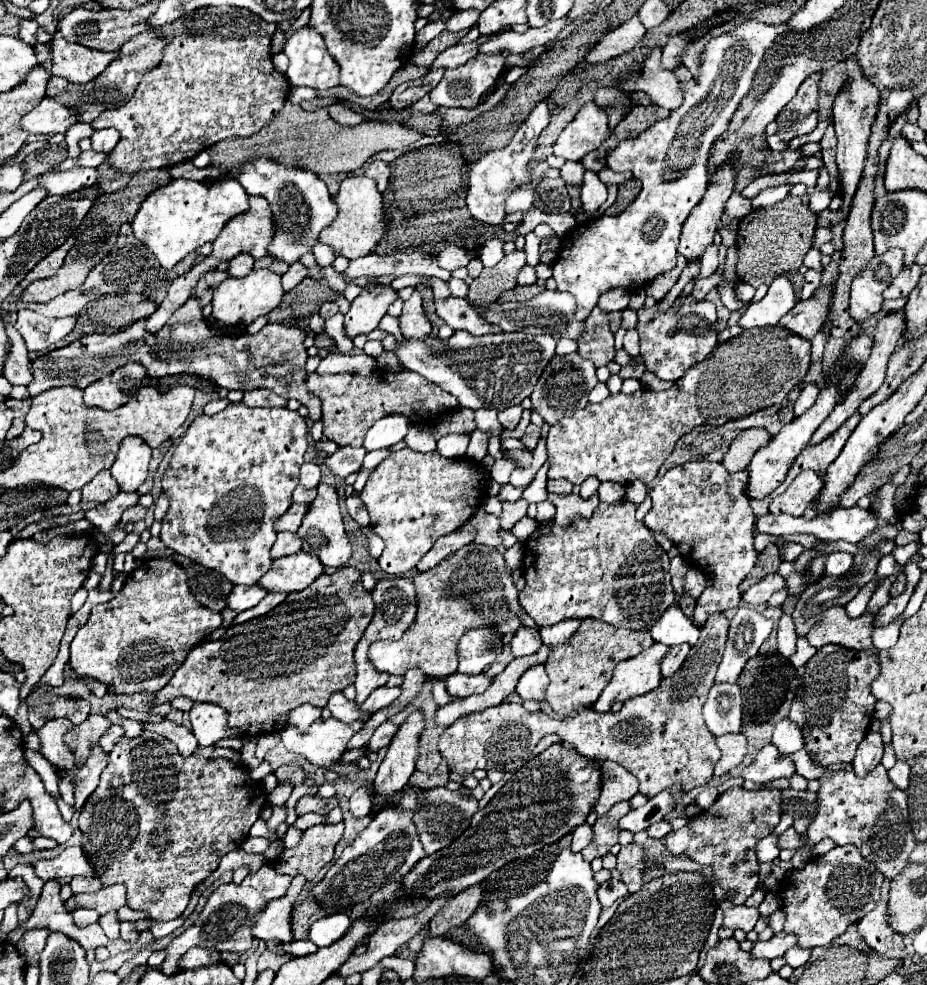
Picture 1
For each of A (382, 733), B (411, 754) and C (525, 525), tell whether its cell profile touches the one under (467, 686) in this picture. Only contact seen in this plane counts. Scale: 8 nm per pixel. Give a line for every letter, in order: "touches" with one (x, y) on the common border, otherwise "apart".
A: apart
B: apart
C: apart

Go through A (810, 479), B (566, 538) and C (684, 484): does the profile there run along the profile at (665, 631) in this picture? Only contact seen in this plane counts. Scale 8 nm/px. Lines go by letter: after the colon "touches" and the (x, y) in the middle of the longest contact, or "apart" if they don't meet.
A: apart
B: touches (661, 615)
C: touches (695, 624)

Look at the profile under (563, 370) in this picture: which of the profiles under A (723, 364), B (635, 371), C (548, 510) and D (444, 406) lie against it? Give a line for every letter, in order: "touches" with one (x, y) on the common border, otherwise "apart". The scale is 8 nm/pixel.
A: touches (569, 415)
B: apart
C: apart
D: apart

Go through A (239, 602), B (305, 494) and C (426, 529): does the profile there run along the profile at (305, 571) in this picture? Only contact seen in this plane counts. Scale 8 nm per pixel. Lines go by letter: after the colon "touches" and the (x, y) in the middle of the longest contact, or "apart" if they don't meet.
A: touches (263, 587)
B: apart
C: apart

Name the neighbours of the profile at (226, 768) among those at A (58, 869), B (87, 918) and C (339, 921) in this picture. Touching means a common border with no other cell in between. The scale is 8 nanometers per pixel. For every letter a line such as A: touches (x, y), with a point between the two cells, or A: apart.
A: touches (88, 859)
B: touches (86, 907)
C: apart

